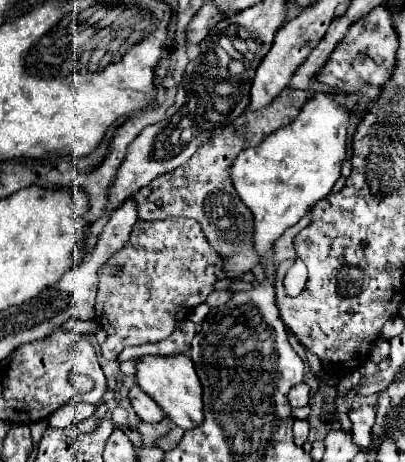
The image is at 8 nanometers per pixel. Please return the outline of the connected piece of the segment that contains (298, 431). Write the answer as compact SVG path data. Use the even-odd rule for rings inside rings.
M295 420L295 424L293 424L293 442L297 446L303 446L307 442L307 434L309 434L307 420Z

